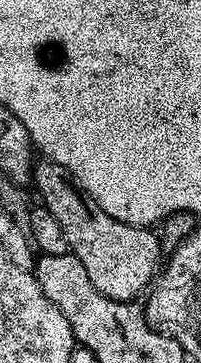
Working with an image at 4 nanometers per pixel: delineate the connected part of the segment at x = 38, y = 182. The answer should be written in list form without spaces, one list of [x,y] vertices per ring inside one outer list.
[[[47,159],[40,160],[35,162],[31,184],[36,185],[36,193],[40,196],[39,204],[48,209],[54,219],[58,219],[58,224],[66,235],[68,252],[76,256],[82,267],[86,267],[90,283],[94,283],[102,295],[115,301],[135,302],[136,296],[140,292],[143,294],[153,284],[161,268],[162,246],[159,236],[155,232],[152,234],[151,228],[122,223],[106,215],[106,211],[96,208],[77,188],[66,167]]]

